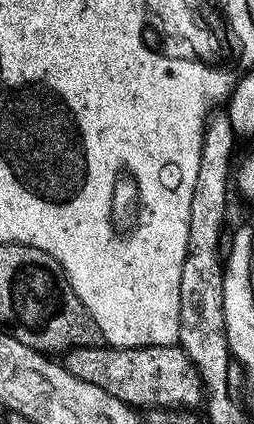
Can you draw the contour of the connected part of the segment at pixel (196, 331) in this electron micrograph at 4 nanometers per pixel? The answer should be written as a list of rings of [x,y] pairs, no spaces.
[[[225,112],[216,113],[203,136],[201,168],[197,168],[197,184],[193,184],[193,200],[189,204],[187,255],[181,272],[178,345],[194,366],[231,366],[233,363],[223,311],[225,258],[222,253],[219,255],[219,241],[223,238],[223,221],[227,218],[227,181],[233,178],[231,153],[235,145],[237,139],[229,116]]]

